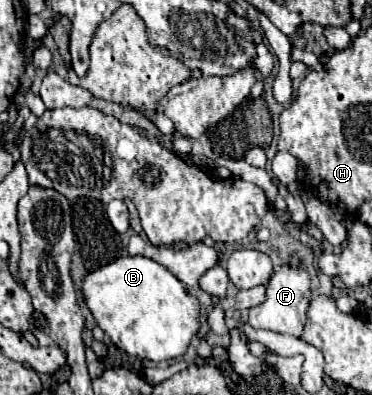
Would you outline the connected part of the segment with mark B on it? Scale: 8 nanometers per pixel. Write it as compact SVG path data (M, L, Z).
M117 257L113 263L107 263L91 273L85 275L83 279L83 299L85 305L89 307L93 319L97 325L105 331L105 335L111 339L111 343L129 355L141 357L141 359L151 359L155 363L159 361L169 361L175 357L181 357L191 341L191 337L199 329L199 303L195 297L191 297L181 281L167 271L163 265L159 265L153 259L147 257Z

